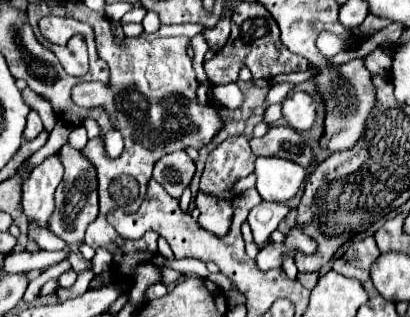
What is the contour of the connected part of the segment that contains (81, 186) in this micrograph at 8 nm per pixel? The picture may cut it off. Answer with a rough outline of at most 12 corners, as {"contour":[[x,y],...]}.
{"contour":[[70,144],[58,150],[64,194],[50,232],[70,246],[76,272],[90,268],[78,246],[98,216],[96,170]]}

